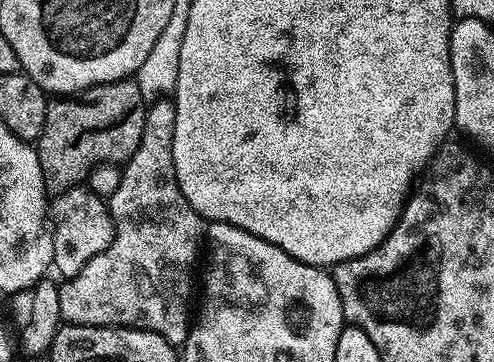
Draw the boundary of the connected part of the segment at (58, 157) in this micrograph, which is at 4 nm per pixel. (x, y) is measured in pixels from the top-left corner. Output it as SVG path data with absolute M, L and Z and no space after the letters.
M129 77L127 79L119 79L113 83L100 83L96 87L90 87L83 92L79 97L60 97L55 101L49 102L46 109L46 125L42 125L42 133L39 139L35 140L34 146L36 149L36 156L42 165L42 177L44 178L44 189L49 196L55 197L66 193L66 189L71 187L79 187L87 180L95 165L102 162L110 162L112 164L123 164L134 153L134 149L138 149L138 141L142 141L142 125L146 121L146 113L148 108L142 89L138 89L135 78Z

